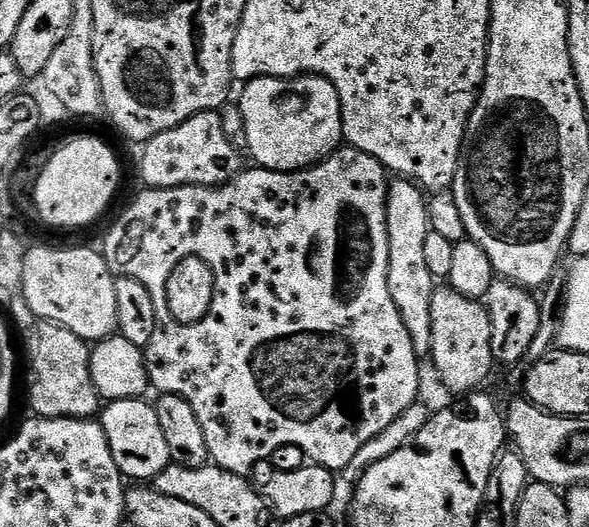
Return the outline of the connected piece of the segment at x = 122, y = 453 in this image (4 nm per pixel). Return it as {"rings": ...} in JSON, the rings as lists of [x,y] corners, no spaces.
{"rings":[[[145,398],[111,400],[99,413],[103,434],[107,434],[107,446],[111,446],[111,458],[115,458],[115,466],[119,466],[122,477],[133,482],[152,482],[171,463],[167,441],[159,426],[159,414],[147,401]]]}

